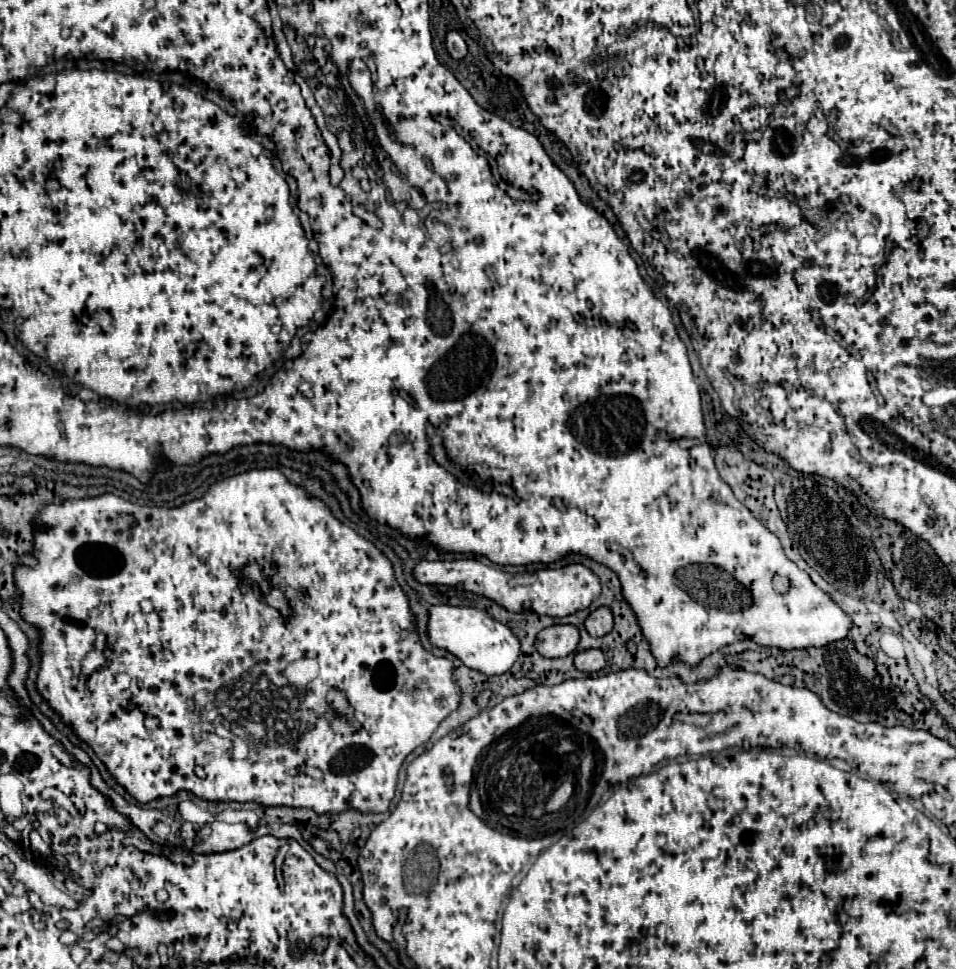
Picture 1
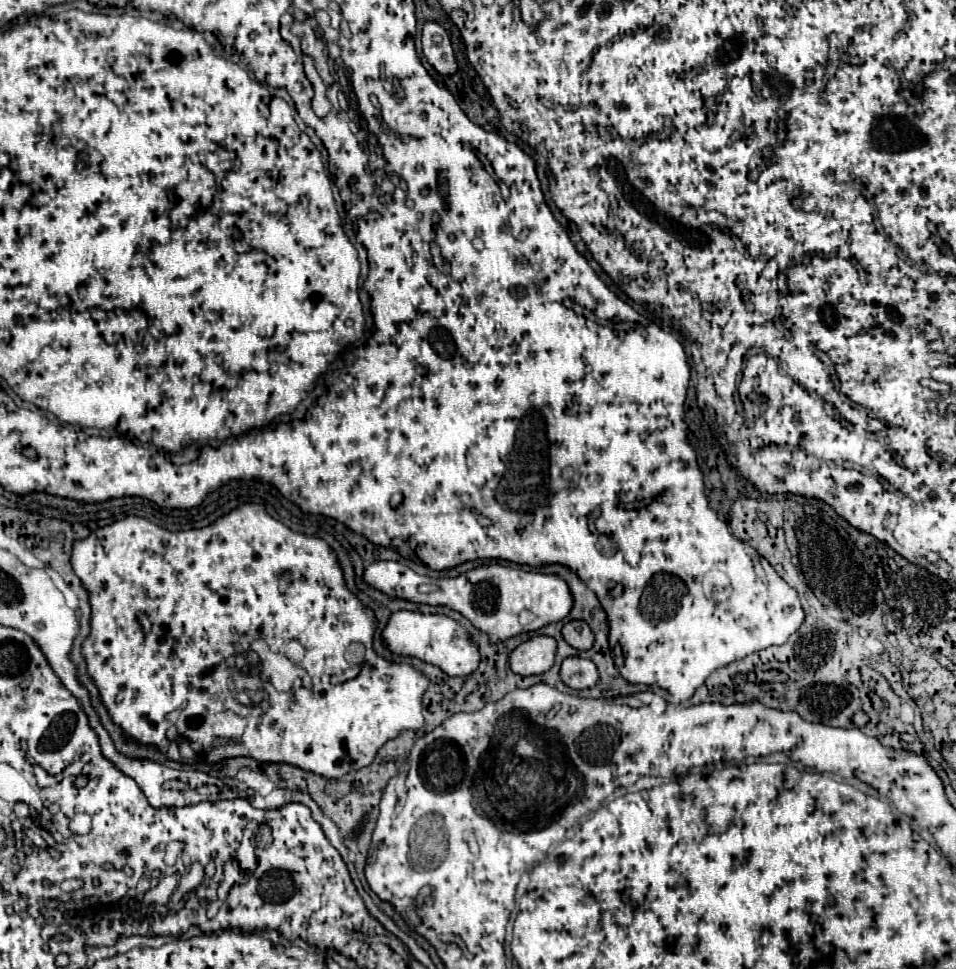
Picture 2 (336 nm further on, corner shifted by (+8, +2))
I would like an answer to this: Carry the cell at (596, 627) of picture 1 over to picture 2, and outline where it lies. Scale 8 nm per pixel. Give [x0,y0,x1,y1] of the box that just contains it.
[563,620,595,650]

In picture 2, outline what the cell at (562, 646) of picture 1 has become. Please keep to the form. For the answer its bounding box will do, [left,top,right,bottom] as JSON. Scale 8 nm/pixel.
[509,636,557,676]

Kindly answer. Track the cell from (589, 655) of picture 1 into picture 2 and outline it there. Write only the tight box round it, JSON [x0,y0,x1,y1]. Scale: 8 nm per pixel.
[561,656,599,690]

